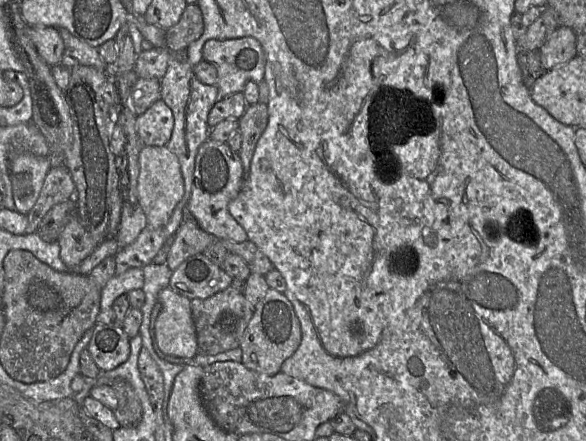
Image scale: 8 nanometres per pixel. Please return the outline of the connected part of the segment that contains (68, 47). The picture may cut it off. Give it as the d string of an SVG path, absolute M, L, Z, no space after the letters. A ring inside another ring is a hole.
M56 28L64 43L61 64L67 68L77 65L91 66L100 70L107 70L107 65L95 47L79 40L65 28Z

